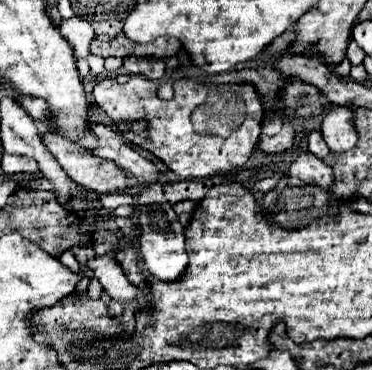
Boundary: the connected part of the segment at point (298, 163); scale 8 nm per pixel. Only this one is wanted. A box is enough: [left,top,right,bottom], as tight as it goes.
[289,154,335,190]

